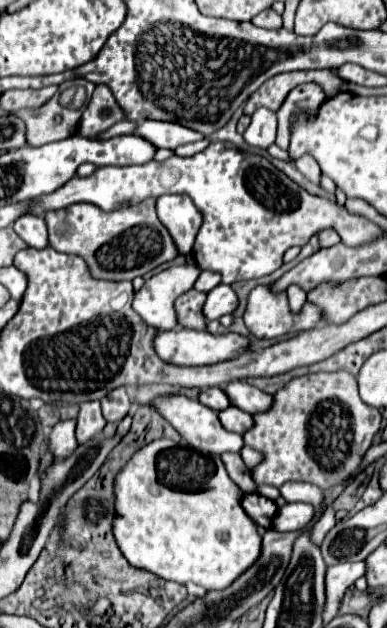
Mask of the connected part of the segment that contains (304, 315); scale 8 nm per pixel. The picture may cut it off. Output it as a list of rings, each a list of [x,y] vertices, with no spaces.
[[[259,284],[249,292],[243,320],[255,338],[279,338],[285,334],[297,334],[297,332],[305,332],[305,330],[315,328],[319,322],[323,322],[323,312],[315,304],[305,302],[303,308],[297,314],[293,314],[289,308],[289,302],[287,302],[287,292],[275,294],[275,292],[271,292],[271,286]]]

